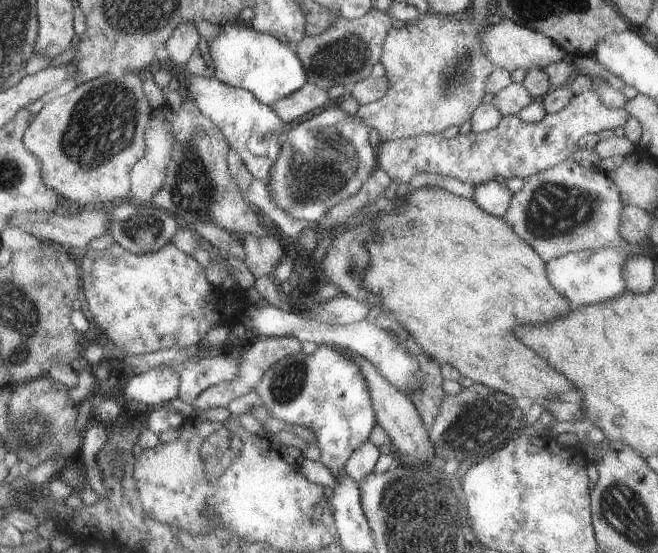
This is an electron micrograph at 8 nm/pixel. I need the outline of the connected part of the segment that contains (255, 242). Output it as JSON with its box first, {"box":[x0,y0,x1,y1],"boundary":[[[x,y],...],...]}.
{"box":[239,234,283,279],"boundary":[[[246,234],[239,241],[245,254],[243,262],[255,279],[259,276],[269,276],[283,256],[279,242],[273,236]]]}

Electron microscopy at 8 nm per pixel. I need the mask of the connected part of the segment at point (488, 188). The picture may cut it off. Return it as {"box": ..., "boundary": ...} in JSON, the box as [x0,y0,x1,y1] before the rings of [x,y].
{"box":[471,179,511,217],"boundary":[[[491,179],[486,183],[477,185],[472,189],[471,200],[477,204],[477,208],[481,208],[483,212],[491,214],[491,216],[502,217],[505,210],[509,208],[511,202],[511,192],[502,185]]]}

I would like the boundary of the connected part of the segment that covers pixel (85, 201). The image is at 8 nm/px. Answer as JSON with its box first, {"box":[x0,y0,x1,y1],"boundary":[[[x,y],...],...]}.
{"box":[22,72,152,207],"boundary":[[[106,72],[51,98],[37,114],[32,115],[27,130],[22,134],[22,144],[39,160],[45,188],[82,207],[112,205],[128,199],[129,170],[143,156],[144,132],[152,115],[141,91],[142,81],[140,73]]]}

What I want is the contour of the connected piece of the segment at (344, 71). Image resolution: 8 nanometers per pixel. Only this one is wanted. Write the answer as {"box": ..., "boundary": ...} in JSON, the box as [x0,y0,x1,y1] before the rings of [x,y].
{"box":[294,7,391,90],"boundary":[[[371,7],[363,16],[336,19],[323,32],[303,36],[294,51],[305,72],[306,82],[323,90],[337,84],[351,88],[358,80],[369,75],[373,64],[378,62],[383,39],[389,30],[391,19],[387,13]]]}

